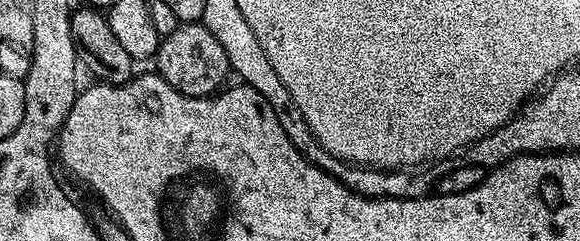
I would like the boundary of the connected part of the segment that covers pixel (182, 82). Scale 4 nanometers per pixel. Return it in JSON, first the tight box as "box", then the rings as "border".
{"box":[153,21,231,98],"border":[[[202,21],[182,23],[173,32],[162,35],[153,65],[159,77],[164,78],[174,90],[190,98],[212,97],[224,85],[222,82],[231,70],[225,48],[221,48],[217,36],[213,36],[213,32],[209,32]]]}

